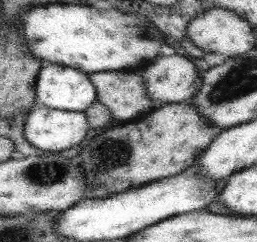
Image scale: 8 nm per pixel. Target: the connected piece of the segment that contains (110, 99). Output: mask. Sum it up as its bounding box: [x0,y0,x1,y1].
[87,71,154,123]

